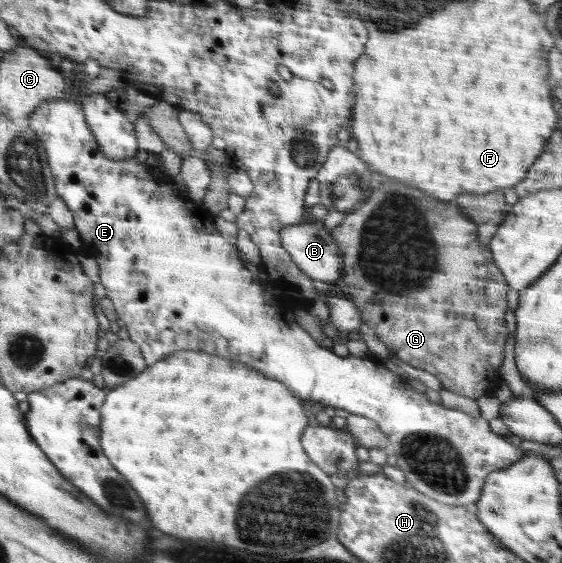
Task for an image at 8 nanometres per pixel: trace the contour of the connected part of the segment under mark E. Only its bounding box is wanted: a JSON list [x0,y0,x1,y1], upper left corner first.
[23,95,523,508]

